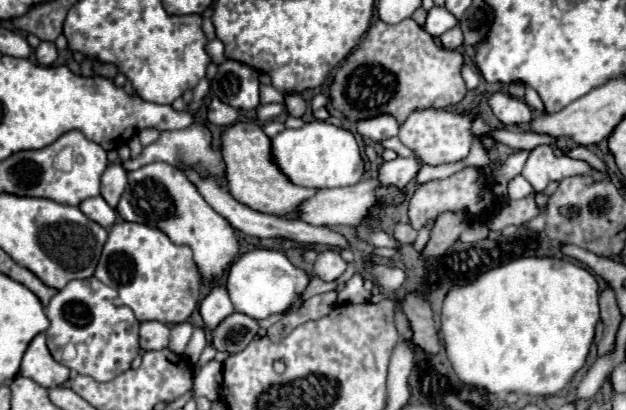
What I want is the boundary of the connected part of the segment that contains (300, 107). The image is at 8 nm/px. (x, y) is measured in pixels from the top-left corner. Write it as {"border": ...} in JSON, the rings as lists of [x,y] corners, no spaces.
{"border":[[[290,92],[290,94],[284,94],[284,104],[286,104],[286,108],[288,108],[288,112],[292,114],[292,116],[304,116],[304,112],[306,112],[306,108],[308,108],[308,104],[306,104],[306,100],[304,100],[304,96],[300,94],[300,92]]]}

